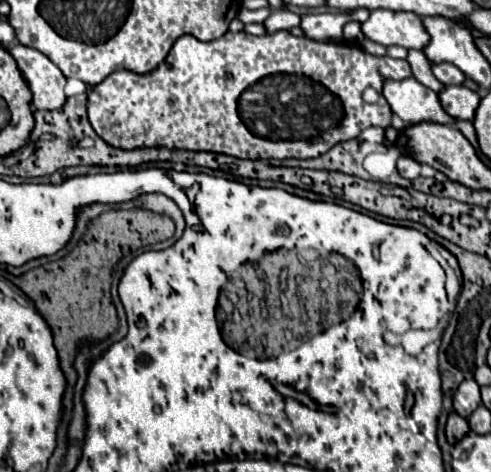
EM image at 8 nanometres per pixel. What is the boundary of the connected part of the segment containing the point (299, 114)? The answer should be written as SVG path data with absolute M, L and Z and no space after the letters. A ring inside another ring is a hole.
M228 31L220 39L208 41L208 43L202 43L190 35L184 35L174 43L174 47L168 53L168 59L164 63L160 63L154 71L144 73L144 75L138 75L134 71L116 71L116 73L110 73L102 83L92 87L92 91L88 95L88 121L94 127L94 131L98 133L98 137L102 137L108 145L118 147L118 149L170 147L172 145L176 149L212 151L212 153L232 155L238 159L288 159L288 157L310 159L310 157L320 157L322 153L326 153L328 149L332 149L340 141L356 139L360 135L360 131L366 127L382 127L382 129L390 127L392 109L388 107L388 101L382 97L380 103L368 105L368 103L364 103L362 93L366 87L374 87L376 91L382 91L382 85L386 79L406 79L406 77L412 77L412 69L410 69L408 61L392 59L388 55L376 57L376 55L366 53L358 45L352 45L346 41L342 41L342 43L316 43L316 41L310 41L306 37L294 37L288 31L278 31L274 35L262 35L262 37L254 37L254 35L248 35L244 31L240 31L240 33Z

